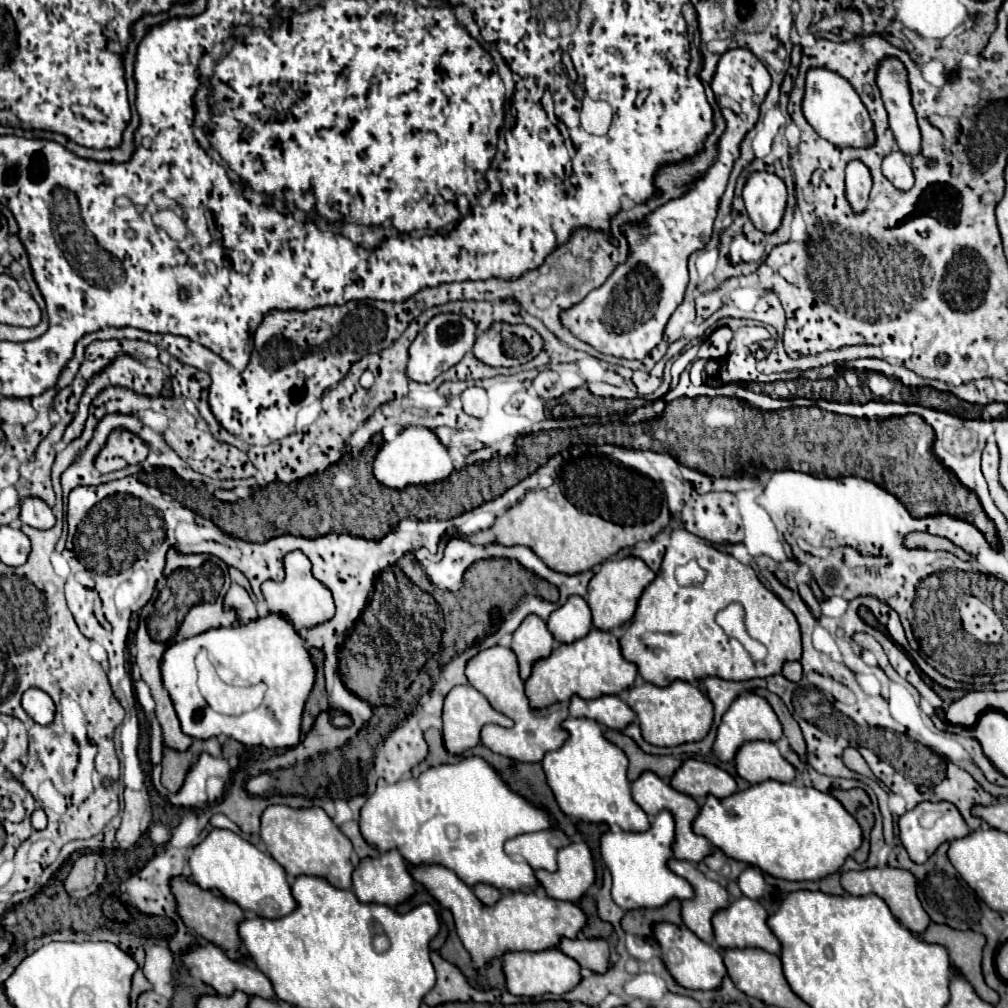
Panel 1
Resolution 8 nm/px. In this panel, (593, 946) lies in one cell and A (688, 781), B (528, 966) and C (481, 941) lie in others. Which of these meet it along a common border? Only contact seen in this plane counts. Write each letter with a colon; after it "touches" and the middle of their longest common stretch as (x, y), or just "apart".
A: apart
B: touches (570, 957)
C: touches (566, 937)

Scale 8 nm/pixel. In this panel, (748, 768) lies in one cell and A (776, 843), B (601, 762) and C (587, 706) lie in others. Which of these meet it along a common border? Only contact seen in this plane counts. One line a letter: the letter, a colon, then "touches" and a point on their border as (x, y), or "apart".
A: touches (772, 779)
B: apart
C: apart

